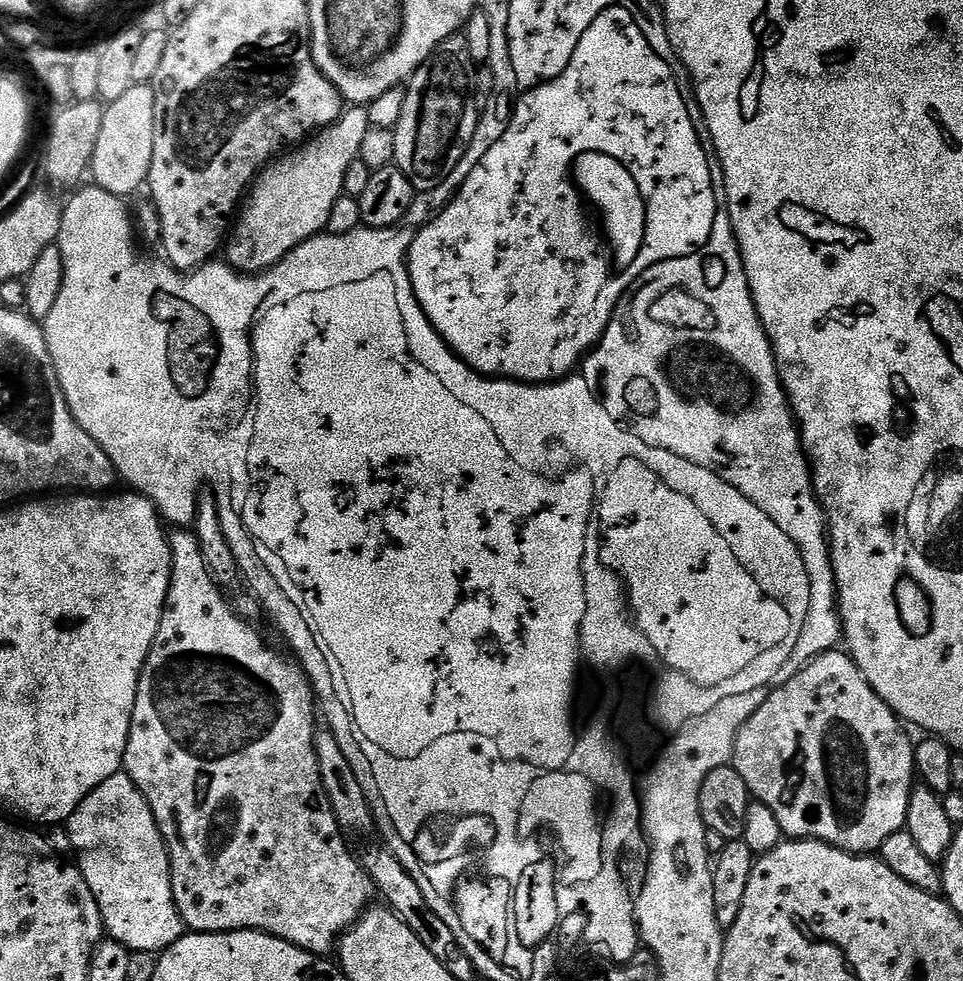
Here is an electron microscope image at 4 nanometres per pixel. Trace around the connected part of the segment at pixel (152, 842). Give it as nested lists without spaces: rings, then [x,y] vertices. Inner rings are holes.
[[[123,771],[106,778],[102,786],[93,790],[74,810],[72,817],[66,821],[68,840],[76,851],[74,857],[81,874],[86,878],[86,886],[94,894],[94,902],[98,902],[98,910],[102,914],[104,931],[111,939],[126,946],[131,953],[149,952],[159,954],[165,952],[174,942],[178,942],[186,934],[184,919],[174,902],[172,889],[172,863],[168,857],[168,843],[154,814],[150,802],[142,794],[142,790]]]

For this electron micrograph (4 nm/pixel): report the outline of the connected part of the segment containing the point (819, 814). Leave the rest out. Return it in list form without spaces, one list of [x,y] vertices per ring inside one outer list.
[[[847,651],[822,652],[801,672],[794,674],[790,682],[778,686],[778,690],[774,690],[770,698],[766,698],[766,702],[762,702],[762,706],[758,706],[758,710],[750,714],[748,721],[736,732],[736,745],[732,747],[730,763],[738,770],[738,774],[742,774],[742,782],[746,782],[751,799],[770,806],[774,818],[778,818],[778,826],[782,826],[785,837],[794,840],[821,840],[847,852],[876,854],[879,853],[882,842],[890,838],[890,834],[905,831],[906,810],[910,806],[910,794],[916,776],[916,750],[914,740],[904,733],[903,727],[905,728],[905,725],[900,717],[890,710],[890,706],[886,706],[886,702],[882,702],[882,698],[878,698],[878,694],[872,689],[870,682],[866,682],[862,670],[858,670]]]

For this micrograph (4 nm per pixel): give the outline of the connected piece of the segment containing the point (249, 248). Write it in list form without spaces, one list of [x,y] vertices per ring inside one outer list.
[[[349,107],[341,112],[329,128],[320,129],[307,142],[281,155],[263,169],[247,189],[246,199],[231,225],[230,235],[226,240],[227,263],[238,272],[249,274],[265,272],[266,269],[273,268],[283,256],[290,254],[290,250],[294,250],[302,242],[321,235],[328,227],[330,210],[334,202],[338,202],[338,198],[344,195],[346,170],[350,170],[350,162],[359,160],[362,138],[366,138],[369,127],[367,107]]]

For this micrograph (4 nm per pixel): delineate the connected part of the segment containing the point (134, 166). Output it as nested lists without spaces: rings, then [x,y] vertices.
[[[132,84],[122,98],[111,101],[104,109],[102,130],[90,176],[95,187],[121,198],[129,198],[148,183],[150,162],[154,158],[154,90],[151,84]]]

